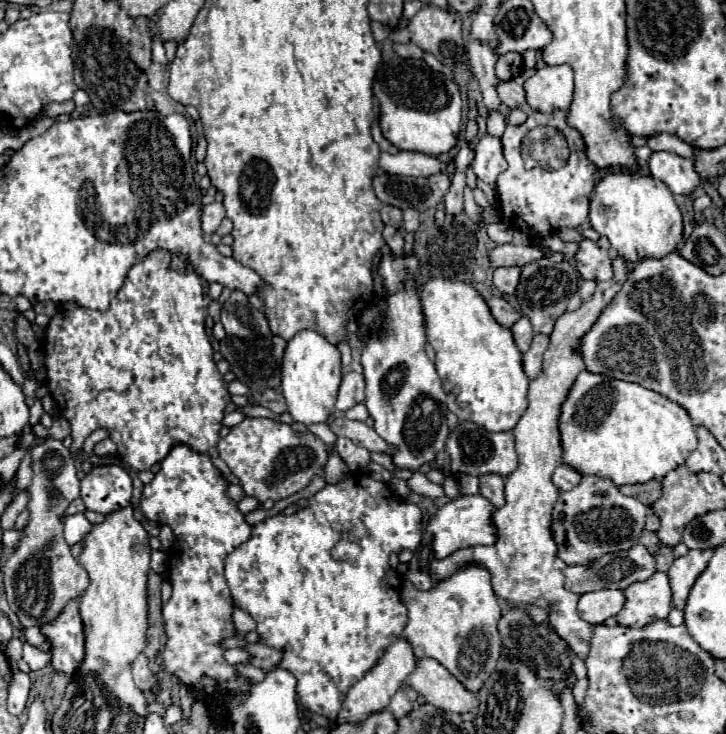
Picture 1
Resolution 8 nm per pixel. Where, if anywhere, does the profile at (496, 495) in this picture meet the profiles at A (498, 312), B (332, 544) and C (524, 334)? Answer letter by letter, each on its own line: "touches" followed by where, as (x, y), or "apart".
A: apart
B: apart
C: apart

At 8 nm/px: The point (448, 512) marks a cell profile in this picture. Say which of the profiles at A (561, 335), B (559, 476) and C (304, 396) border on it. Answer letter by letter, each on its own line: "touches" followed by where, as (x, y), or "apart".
A: touches (477, 545)
B: apart
C: apart

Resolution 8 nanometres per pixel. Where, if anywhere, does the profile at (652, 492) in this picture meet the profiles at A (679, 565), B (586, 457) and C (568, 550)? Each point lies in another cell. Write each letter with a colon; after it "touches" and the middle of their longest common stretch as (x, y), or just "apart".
A: apart
B: touches (640, 482)
C: touches (633, 497)

